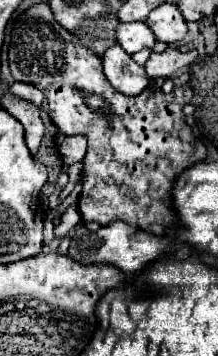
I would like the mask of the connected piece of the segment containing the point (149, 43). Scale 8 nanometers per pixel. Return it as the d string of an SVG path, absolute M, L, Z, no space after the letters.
M126 22L116 28L116 40L118 44L128 52L140 52L142 48L154 48L158 42L154 38L154 32L146 28L146 22Z

